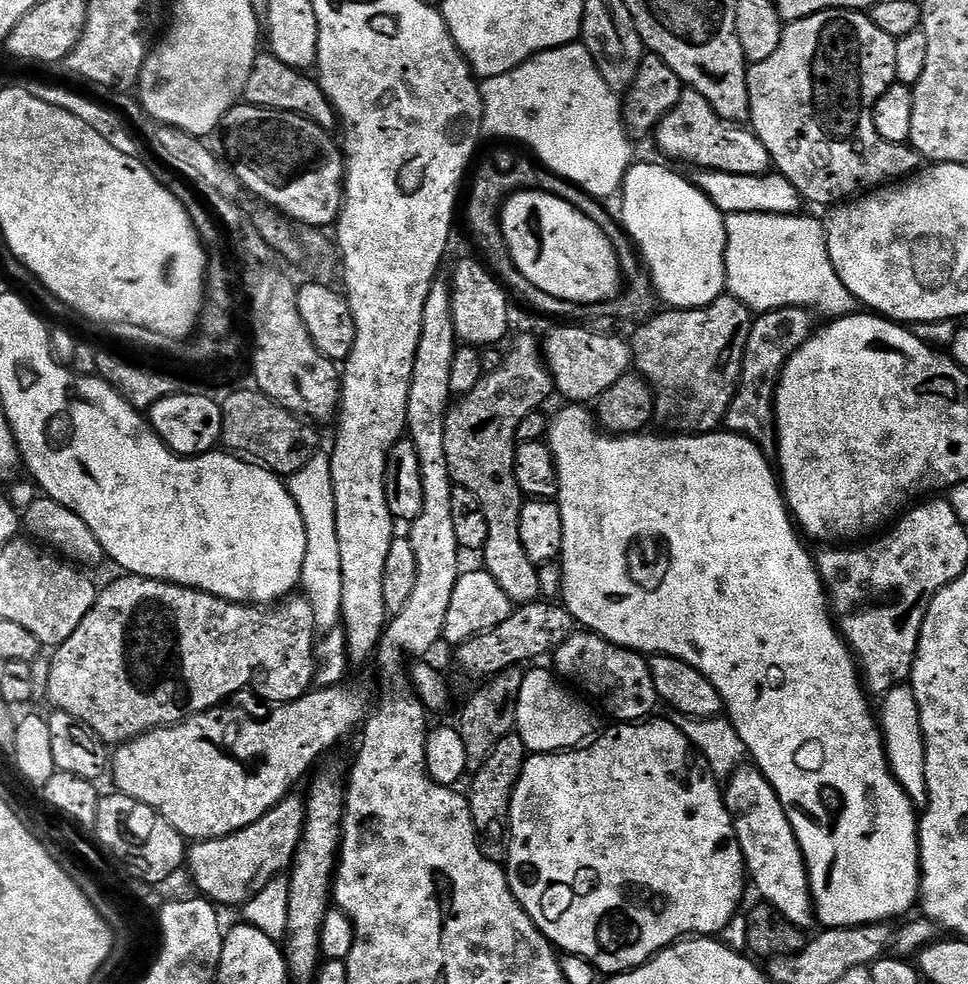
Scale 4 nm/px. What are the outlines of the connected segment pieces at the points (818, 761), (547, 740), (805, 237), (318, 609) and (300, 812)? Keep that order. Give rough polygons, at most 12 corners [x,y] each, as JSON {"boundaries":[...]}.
{"boundaries":[[[551,417],[562,603],[718,690],[816,919],[920,898],[896,781],[750,438]],[[549,669],[518,690],[515,735],[532,754],[597,735],[595,714]],[[727,217],[726,288],[757,313],[857,311],[824,225]],[[332,458],[286,480],[306,526],[299,587],[317,633],[342,614]],[[289,794],[186,852],[195,890],[243,906],[287,873],[305,801]]]}

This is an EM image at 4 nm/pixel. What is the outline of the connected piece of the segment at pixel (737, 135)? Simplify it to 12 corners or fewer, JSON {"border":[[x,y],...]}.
{"border":[[685,90],[656,127],[664,156],[693,169],[763,176],[747,127]]}

